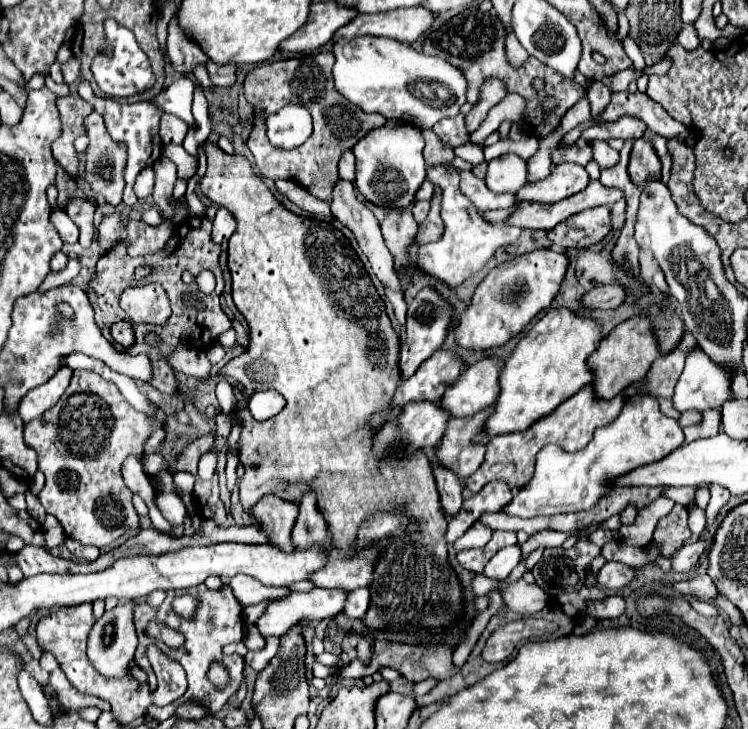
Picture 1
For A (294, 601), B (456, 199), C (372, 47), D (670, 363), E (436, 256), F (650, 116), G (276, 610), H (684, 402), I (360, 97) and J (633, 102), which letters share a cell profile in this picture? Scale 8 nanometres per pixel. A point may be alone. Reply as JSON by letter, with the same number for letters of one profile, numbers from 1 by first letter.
{"A":1,"B":2,"C":3,"D":4,"E":2,"F":5,"G":1,"H":6,"I":3,"J":5}

